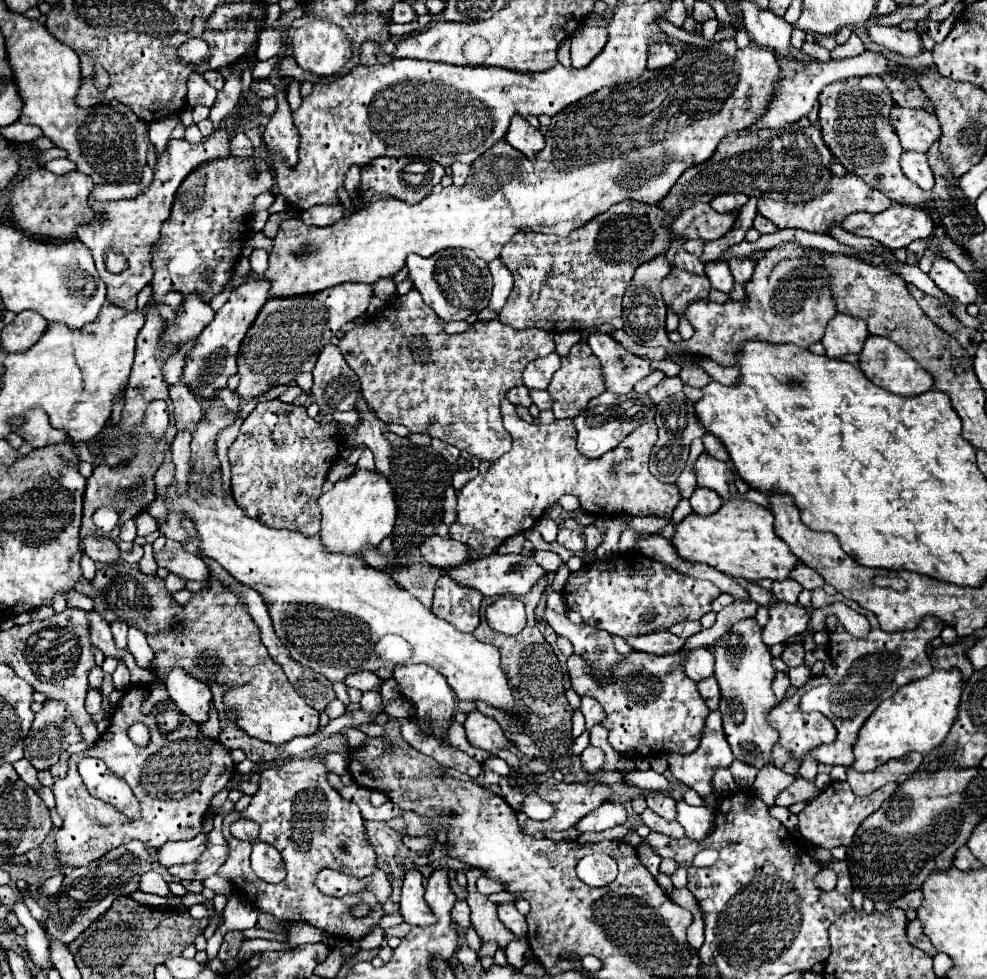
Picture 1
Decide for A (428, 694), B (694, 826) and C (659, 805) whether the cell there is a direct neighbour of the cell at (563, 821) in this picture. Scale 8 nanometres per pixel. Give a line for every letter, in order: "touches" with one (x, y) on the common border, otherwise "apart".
A: apart
B: apart
C: apart

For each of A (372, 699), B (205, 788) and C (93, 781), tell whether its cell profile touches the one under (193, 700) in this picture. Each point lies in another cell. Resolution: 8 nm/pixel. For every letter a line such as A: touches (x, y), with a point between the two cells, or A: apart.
A: apart
B: touches (191, 718)
C: apart

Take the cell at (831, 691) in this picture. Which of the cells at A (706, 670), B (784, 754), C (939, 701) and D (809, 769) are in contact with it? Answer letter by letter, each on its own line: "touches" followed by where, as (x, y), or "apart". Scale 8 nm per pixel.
A: apart
B: touches (822, 714)
C: touches (876, 709)
D: touches (814, 757)

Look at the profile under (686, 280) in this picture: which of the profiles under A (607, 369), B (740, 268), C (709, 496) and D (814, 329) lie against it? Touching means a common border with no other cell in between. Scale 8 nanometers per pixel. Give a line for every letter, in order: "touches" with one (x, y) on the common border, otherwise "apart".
A: apart
B: apart
C: apart
D: touches (694, 302)

